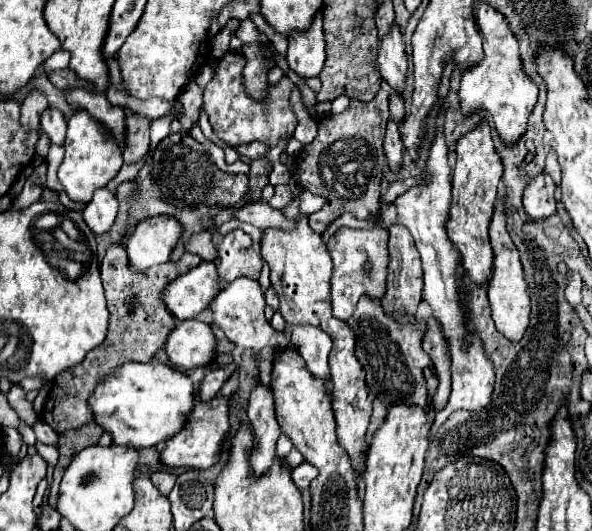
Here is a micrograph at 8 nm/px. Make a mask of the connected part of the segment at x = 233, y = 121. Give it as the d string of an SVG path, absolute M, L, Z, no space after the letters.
M226 53L220 59L220 67L214 79L204 87L204 109L210 117L212 131L218 139L226 141L228 145L244 145L252 141L262 141L268 147L276 147L282 139L292 137L296 127L296 115L290 109L290 93L296 87L290 77L282 77L278 83L268 83L266 97L256 101L246 93L244 87L244 71L246 59L238 53Z

